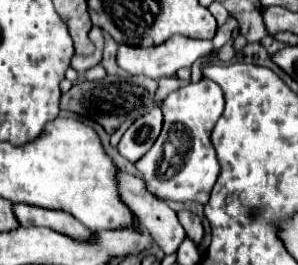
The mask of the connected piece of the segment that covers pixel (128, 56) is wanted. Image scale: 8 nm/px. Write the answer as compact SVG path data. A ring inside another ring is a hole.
M174 35L166 43L156 45L156 47L120 45L116 53L116 63L120 69L124 69L130 75L146 75L150 79L162 79L162 77L172 77L182 67L190 67L196 59L202 59L210 51L212 51L212 41L198 41L184 35Z

